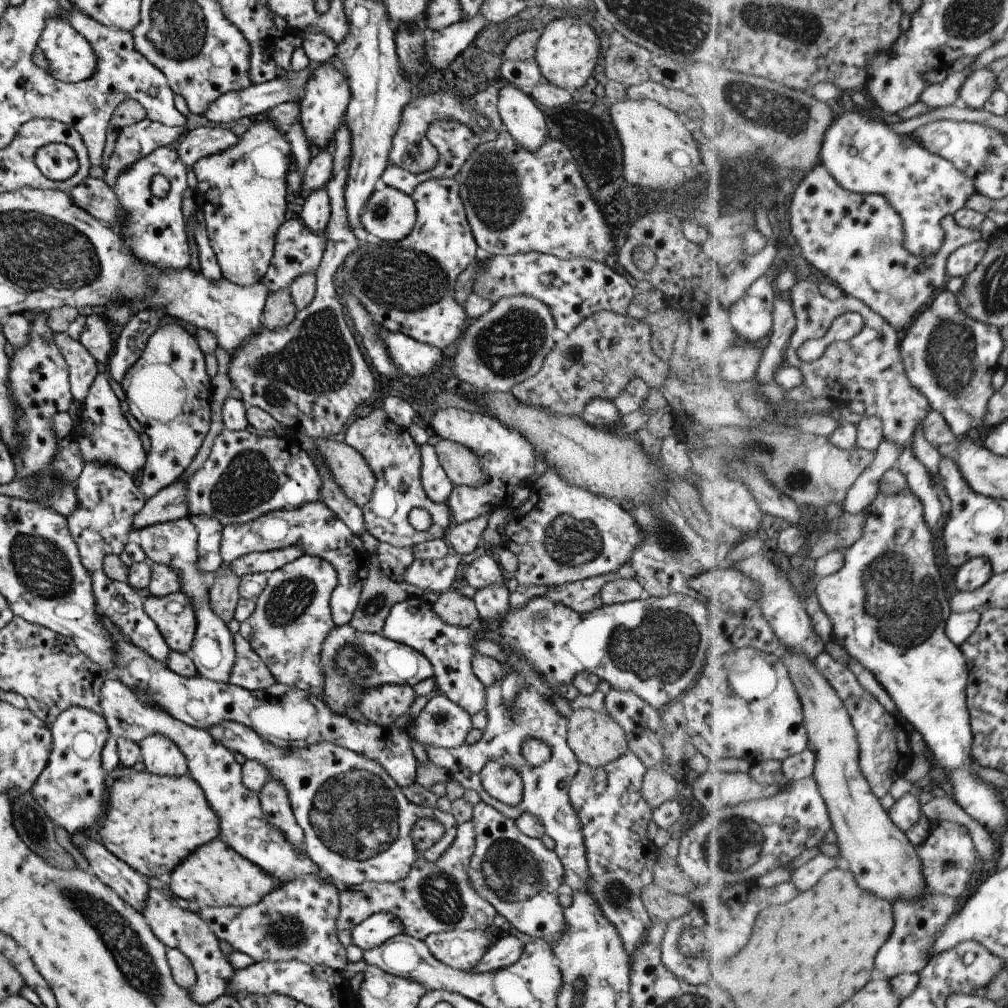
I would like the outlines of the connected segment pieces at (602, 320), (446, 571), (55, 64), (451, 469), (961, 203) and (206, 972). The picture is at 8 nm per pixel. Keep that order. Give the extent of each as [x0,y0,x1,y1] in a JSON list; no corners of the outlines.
[[509,311,670,416],[404,556,460,594],[38,7,96,83],[433,439,487,486],[821,106,978,257],[142,888,236,1004]]

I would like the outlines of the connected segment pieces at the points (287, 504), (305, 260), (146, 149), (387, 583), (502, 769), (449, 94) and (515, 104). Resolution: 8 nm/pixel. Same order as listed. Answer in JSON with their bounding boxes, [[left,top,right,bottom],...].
[[187,429,322,527],[260,219,327,292],[104,116,185,187],[349,563,408,635],[481,762,522,807],[389,89,490,175],[497,84,546,152]]

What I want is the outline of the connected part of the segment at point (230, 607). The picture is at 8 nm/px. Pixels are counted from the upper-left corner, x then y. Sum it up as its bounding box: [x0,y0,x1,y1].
[209,564,241,623]

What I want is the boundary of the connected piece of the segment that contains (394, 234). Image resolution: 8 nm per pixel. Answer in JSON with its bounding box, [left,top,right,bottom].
[360,186,417,242]

